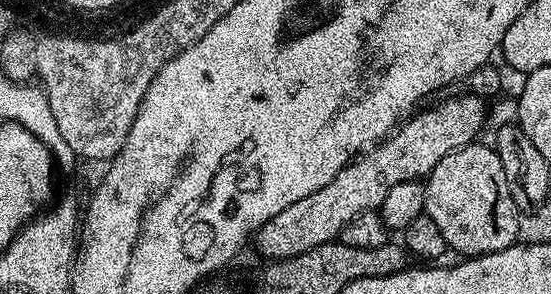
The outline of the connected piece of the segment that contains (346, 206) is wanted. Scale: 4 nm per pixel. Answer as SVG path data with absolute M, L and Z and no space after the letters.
M464 94L445 99L426 111L418 110L409 117L414 119L406 118L392 134L339 169L327 185L303 197L303 201L287 205L283 213L275 213L275 217L268 219L257 230L255 244L258 253L266 255L266 260L280 261L307 253L307 249L315 249L315 245L334 242L352 219L364 211L377 211L383 197L387 197L395 185L403 185L403 181L412 179L424 180L431 169L447 157L447 153L455 153L455 149L463 149L474 142L485 123L487 103L479 95Z

